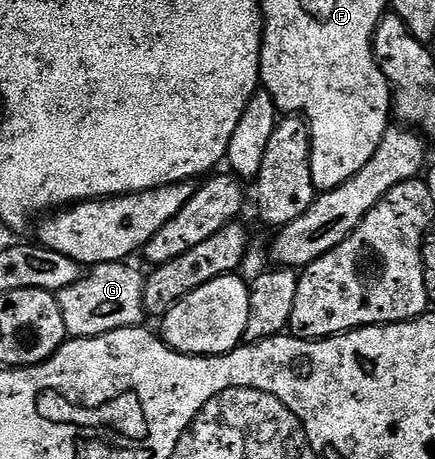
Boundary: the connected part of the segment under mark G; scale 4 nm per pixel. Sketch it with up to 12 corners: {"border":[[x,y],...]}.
{"border":[[99,263],[58,292],[69,336],[145,322],[144,281]]}

